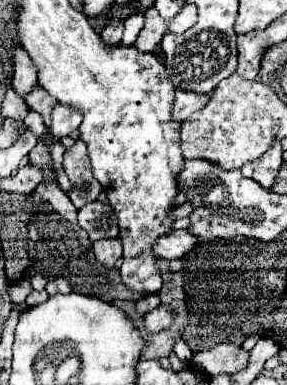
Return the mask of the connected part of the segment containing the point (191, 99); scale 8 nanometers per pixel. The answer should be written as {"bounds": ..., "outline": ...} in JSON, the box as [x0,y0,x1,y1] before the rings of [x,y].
{"bounds":[174,91,212,119],"outline":[[[176,91],[176,105],[174,105],[174,115],[176,119],[186,119],[194,111],[202,109],[210,101],[212,93],[192,93],[192,91]]]}

